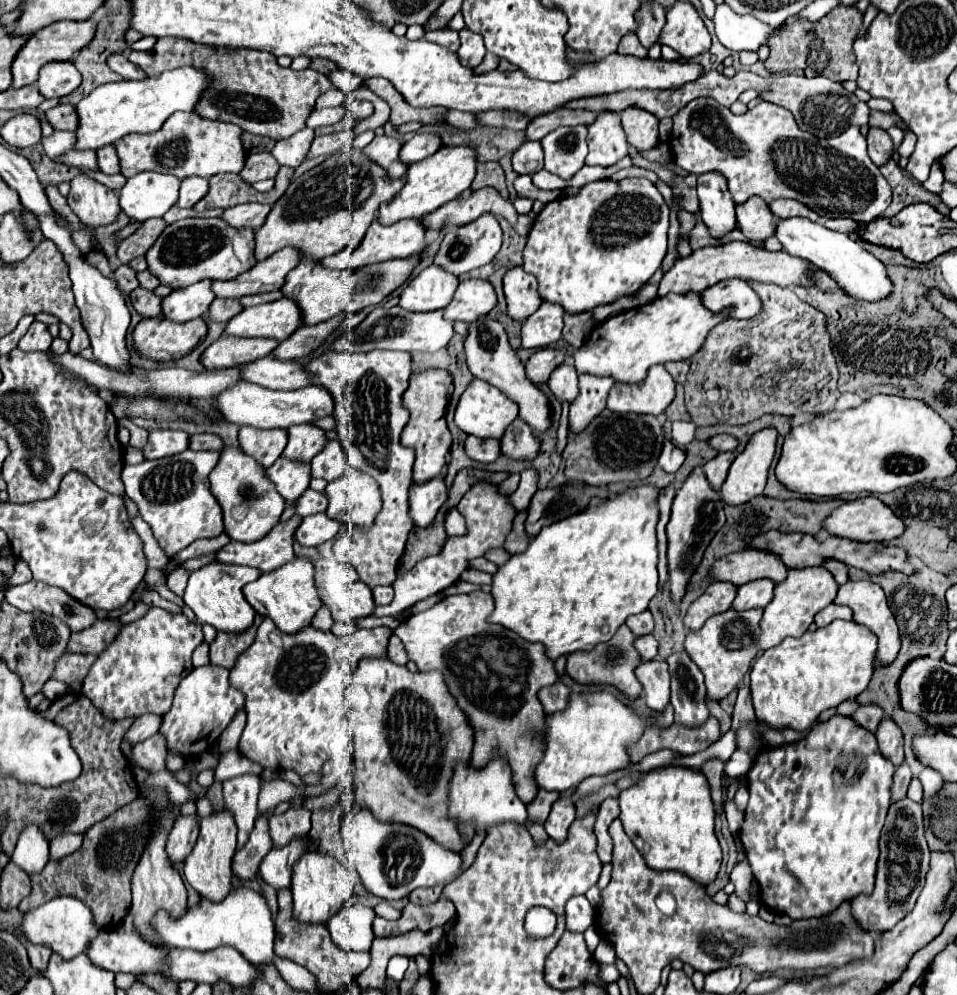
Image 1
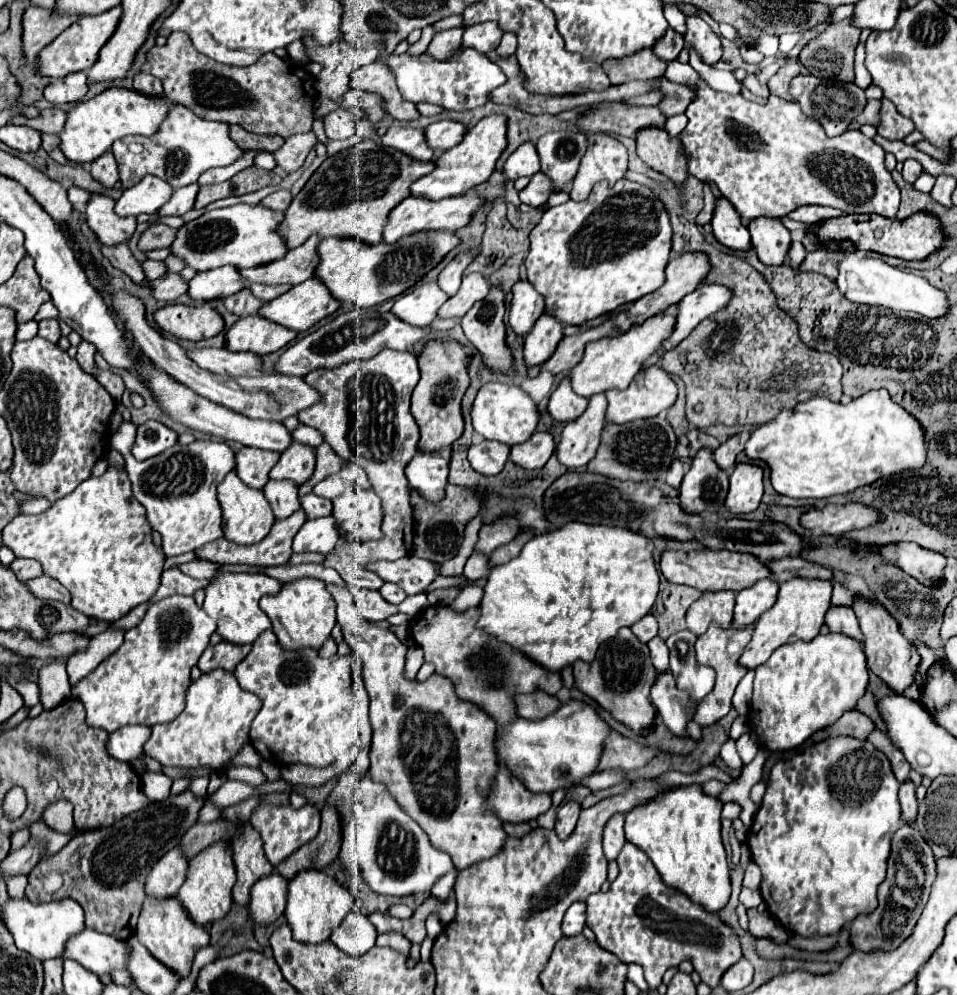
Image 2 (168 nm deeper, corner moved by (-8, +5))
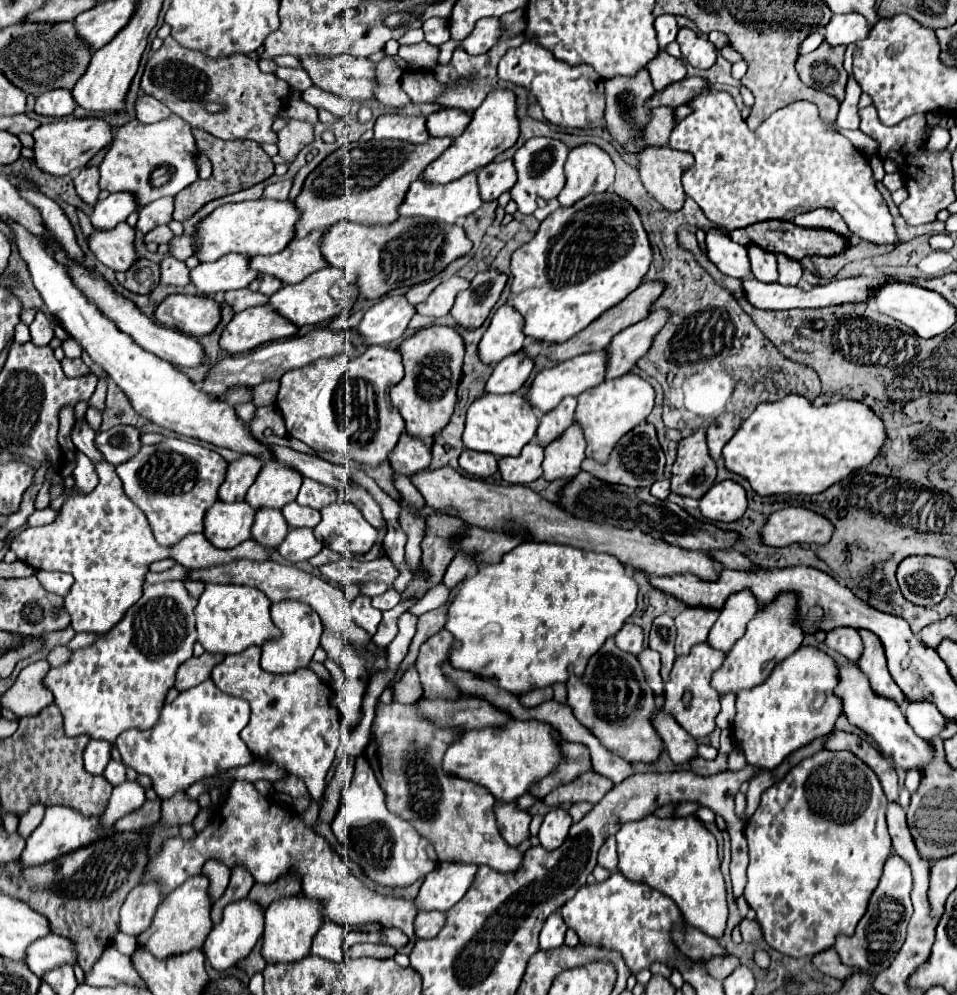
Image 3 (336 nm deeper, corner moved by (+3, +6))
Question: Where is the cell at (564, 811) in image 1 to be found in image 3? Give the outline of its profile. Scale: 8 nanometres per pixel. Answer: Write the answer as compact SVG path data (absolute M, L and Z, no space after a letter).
M552 808L546 816L544 822L540 826L540 846L546 850L556 850L560 848L560 844L564 844L566 836L568 836L568 828L572 826L572 818L566 810L562 808Z

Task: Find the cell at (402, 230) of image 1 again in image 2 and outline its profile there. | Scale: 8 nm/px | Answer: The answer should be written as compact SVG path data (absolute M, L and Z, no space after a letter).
M473 189L467 193L461 193L457 197L449 197L449 199L441 199L441 201L407 197L395 209L391 209L391 213L387 215L387 223L383 229L383 243L397 243L399 239L413 235L413 233L419 233L419 231L435 231L435 229L457 231L459 227L469 223L471 215L477 211L479 205L483 205L483 199Z

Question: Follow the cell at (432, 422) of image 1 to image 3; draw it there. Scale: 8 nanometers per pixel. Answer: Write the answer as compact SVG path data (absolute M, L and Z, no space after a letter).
M430 326L406 338L398 352L404 358L404 378L392 386L390 400L404 418L406 432L414 438L432 438L450 420L456 404L456 388L462 374L464 340L450 326Z

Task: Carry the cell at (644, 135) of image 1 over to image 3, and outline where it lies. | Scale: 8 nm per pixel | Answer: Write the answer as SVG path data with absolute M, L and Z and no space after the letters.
M650 146L640 154L640 180L666 210L680 210L686 200L682 174L692 162L688 152Z

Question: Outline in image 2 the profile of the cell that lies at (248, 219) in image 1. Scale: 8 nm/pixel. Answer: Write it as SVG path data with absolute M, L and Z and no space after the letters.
M279 189L279 191L275 191L275 193L271 193L271 195L267 195L263 201L261 201L261 205L263 207L267 207L267 209L275 209L275 211L285 211L287 207L289 207L289 203L291 203L291 193L287 191L287 189Z

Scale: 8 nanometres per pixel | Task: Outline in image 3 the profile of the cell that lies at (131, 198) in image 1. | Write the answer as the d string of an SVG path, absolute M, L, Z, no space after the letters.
M110 194L106 200L98 200L90 222L96 230L110 230L136 212L136 198L132 194Z

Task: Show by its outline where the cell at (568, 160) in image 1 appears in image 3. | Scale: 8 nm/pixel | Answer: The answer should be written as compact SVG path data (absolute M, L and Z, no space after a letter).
M532 138L522 148L516 150L514 168L516 168L516 174L518 174L518 182L510 190L510 198L516 202L518 212L532 214L538 208L538 204L536 204L538 198L552 200L560 194L560 190L564 188L564 182L566 182L562 166L566 162L568 152L570 150L568 150L566 144L562 144L560 140L552 140L552 138Z

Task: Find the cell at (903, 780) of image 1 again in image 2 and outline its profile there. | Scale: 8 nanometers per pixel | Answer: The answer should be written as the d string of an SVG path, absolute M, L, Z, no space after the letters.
M911 779L901 783L899 801L903 809L903 821L913 821L917 817L917 797L915 797L915 785Z

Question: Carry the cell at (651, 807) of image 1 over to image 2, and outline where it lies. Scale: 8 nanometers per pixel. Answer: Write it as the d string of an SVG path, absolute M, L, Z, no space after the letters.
M693 783L687 787L665 789L655 799L649 799L647 803L633 807L625 815L625 837L631 839L631 843L639 845L647 853L647 857L651 857L661 879L667 885L683 891L687 897L691 897L695 903L703 905L711 913L717 913L721 907L725 907L731 895L729 865L727 865L727 855L721 843L721 823L719 823L721 807L723 803L717 797L705 795L703 787Z

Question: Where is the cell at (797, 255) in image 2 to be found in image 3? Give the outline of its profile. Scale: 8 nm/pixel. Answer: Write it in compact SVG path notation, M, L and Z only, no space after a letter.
M778 254L778 272L780 272L778 282L784 286L792 286L792 284L798 284L798 280L802 276L802 266L798 260L792 260L784 254Z

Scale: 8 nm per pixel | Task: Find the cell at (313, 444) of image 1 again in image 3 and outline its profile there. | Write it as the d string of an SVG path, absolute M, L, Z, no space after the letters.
M268 462L268 466L260 470L244 500L254 512L262 508L282 508L284 504L296 500L300 486L302 476L296 470L290 470L280 462Z

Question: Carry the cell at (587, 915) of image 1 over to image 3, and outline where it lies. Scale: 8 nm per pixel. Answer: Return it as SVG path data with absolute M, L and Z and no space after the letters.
M558 912L550 914L540 930L540 940L538 940L540 950L552 950L564 944L564 932L566 932L566 924L562 916Z

